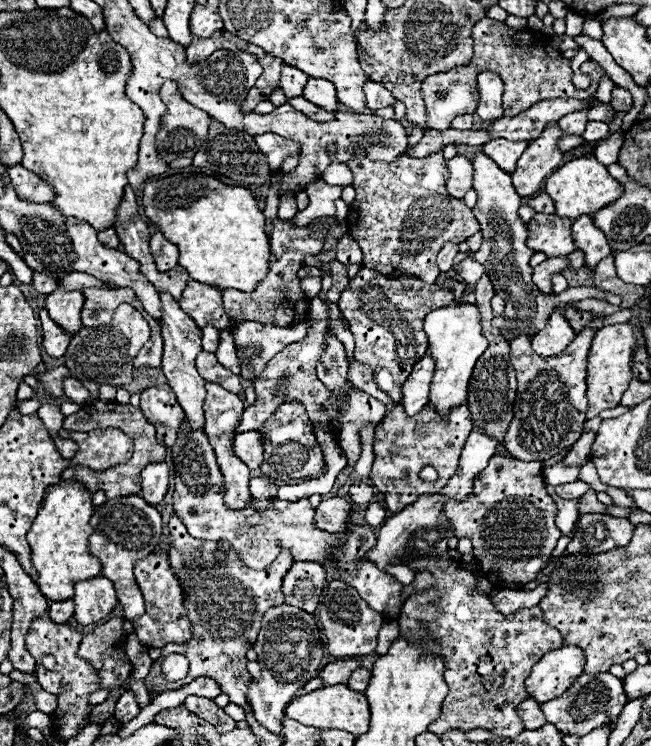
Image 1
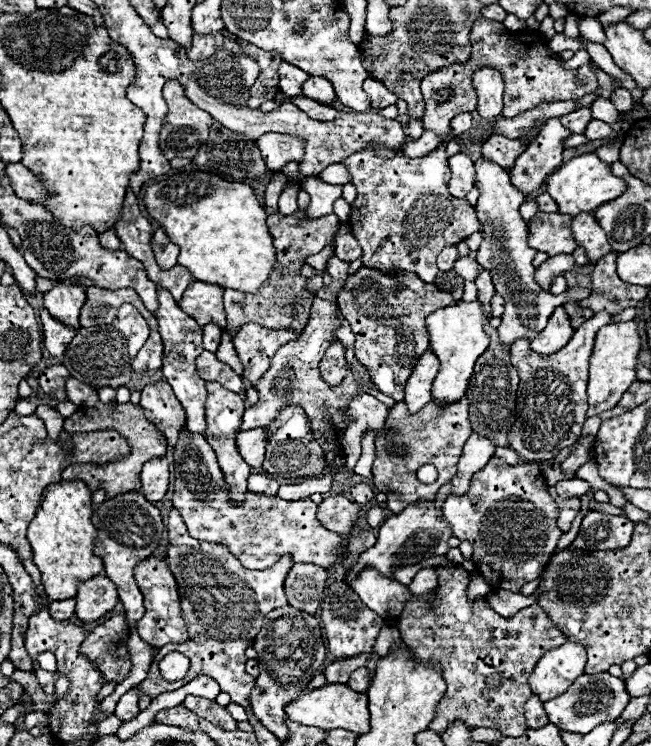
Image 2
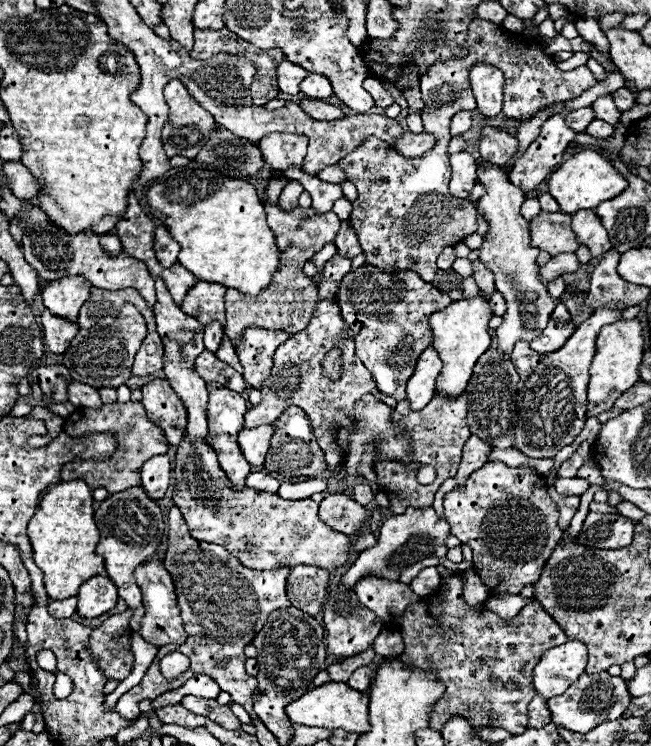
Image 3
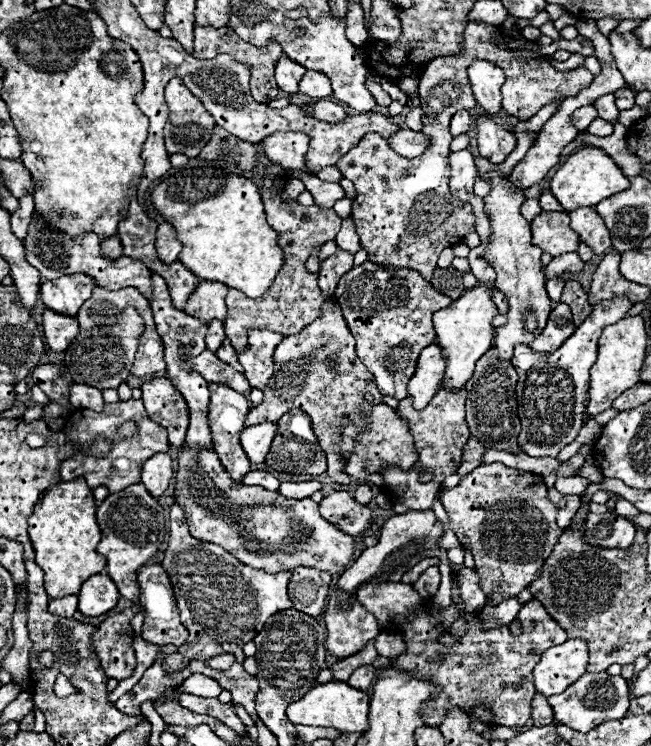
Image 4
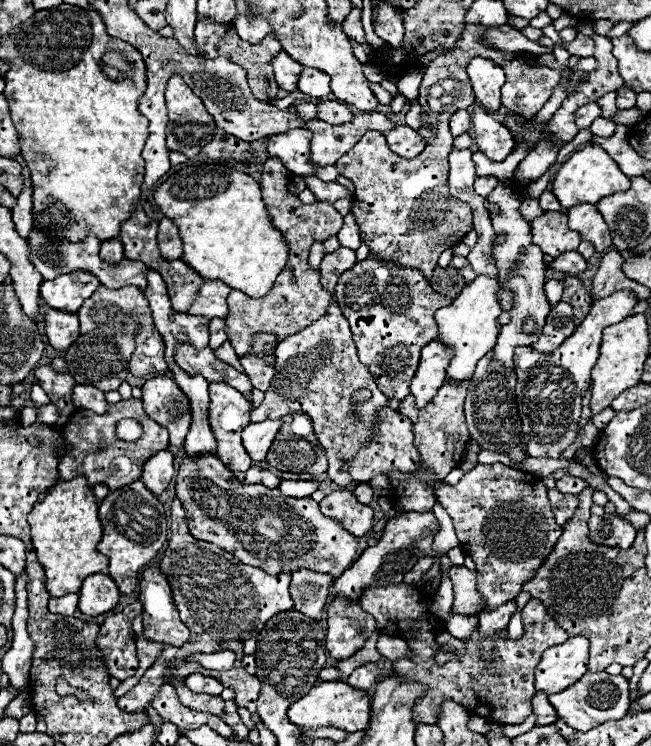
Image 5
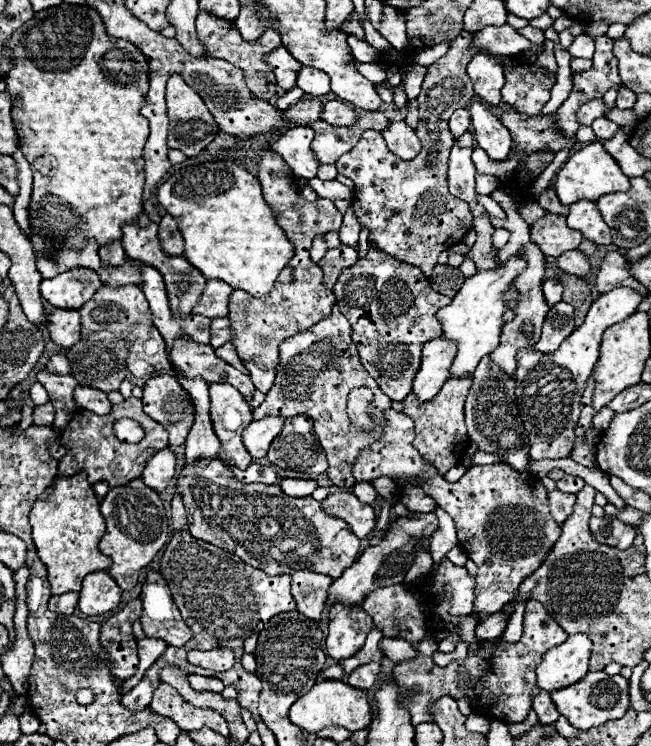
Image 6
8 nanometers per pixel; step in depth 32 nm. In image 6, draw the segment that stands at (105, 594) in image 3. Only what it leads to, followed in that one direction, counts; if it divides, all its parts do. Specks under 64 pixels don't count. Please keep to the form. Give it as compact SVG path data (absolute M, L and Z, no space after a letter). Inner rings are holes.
M92 572L84 578L78 608L88 616L98 616L118 608L122 590L106 572Z

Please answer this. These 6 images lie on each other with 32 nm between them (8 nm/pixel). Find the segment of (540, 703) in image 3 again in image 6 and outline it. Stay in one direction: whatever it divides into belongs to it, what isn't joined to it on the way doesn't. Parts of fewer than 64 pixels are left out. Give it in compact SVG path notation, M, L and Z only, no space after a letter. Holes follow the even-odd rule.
M542 692L532 700L532 708L538 716L538 724L554 724L558 720L558 712L556 712L556 706L548 700L548 692Z

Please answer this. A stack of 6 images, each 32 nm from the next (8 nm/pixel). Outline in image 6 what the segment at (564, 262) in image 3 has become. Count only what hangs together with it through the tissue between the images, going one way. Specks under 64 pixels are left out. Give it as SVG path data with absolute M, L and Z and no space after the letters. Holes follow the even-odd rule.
M564 252L564 256L556 258L556 268L564 270L566 274L576 274L582 276L590 270L590 262L588 256L584 256L582 252Z

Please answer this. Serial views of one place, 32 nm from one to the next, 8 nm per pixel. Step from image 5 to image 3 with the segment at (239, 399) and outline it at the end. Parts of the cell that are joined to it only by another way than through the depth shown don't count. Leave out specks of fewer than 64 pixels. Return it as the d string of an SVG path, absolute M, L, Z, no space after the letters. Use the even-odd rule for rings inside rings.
M210 388L210 398L208 398L208 444L216 450L218 454L218 462L222 466L222 470L226 472L228 480L232 482L232 490L242 490L246 484L246 476L250 474L250 464L244 460L236 436L242 430L242 422L244 422L244 412L248 410L246 400L228 390L228 388Z

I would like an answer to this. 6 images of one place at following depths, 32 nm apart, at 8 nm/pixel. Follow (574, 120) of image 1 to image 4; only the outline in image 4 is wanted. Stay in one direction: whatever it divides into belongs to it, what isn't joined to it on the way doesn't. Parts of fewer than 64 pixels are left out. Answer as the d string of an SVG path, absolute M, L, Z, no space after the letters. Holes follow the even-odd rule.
M590 104L590 106L578 108L578 110L572 114L572 124L574 124L574 128L578 128L580 132L584 132L594 118L598 118L598 112L596 112L596 108Z

